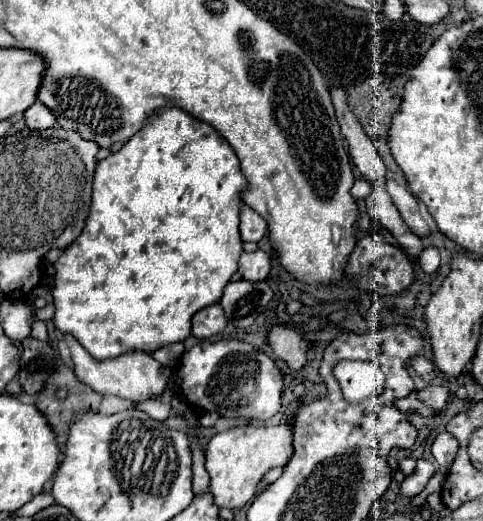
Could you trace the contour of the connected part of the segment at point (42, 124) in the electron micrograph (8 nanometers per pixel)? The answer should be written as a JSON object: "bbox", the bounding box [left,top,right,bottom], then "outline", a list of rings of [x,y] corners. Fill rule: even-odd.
{"bbox":[24,103,56,131],"outline":[[[34,103],[30,109],[26,109],[24,119],[26,119],[26,127],[28,127],[30,131],[50,129],[50,127],[56,125],[56,117],[54,117],[52,111],[46,109],[42,103]]]}

